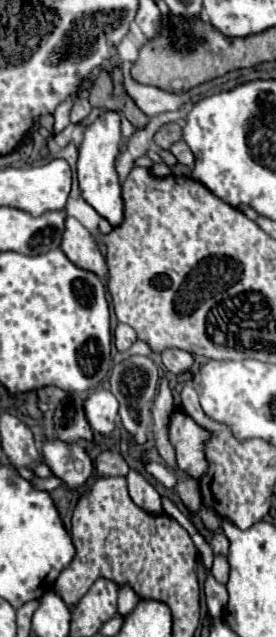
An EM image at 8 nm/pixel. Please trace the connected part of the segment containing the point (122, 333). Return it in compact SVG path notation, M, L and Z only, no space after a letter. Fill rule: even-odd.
M119 323L117 329L115 329L115 347L117 347L117 351L127 351L135 341L137 341L137 333L129 325Z

